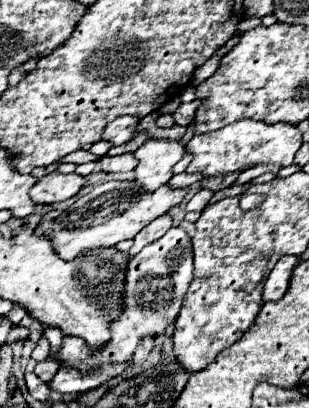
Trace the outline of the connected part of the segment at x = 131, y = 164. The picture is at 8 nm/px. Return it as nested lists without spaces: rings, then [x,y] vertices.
[[[124,153],[118,157],[110,157],[110,155],[100,157],[102,171],[110,171],[110,173],[128,173],[128,171],[134,171],[136,165],[138,165],[138,161],[132,153]]]

